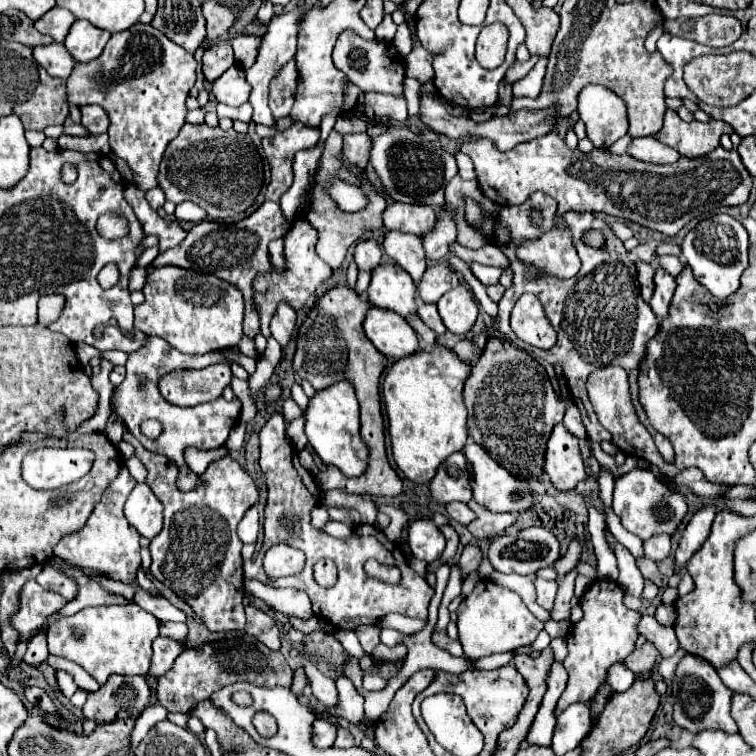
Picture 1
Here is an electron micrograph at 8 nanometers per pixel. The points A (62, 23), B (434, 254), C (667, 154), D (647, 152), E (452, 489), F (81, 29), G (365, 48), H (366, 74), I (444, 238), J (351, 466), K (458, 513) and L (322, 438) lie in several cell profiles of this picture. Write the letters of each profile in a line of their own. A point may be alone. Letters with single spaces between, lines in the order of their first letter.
A
B I
C D
E
F
G H
J L
K

